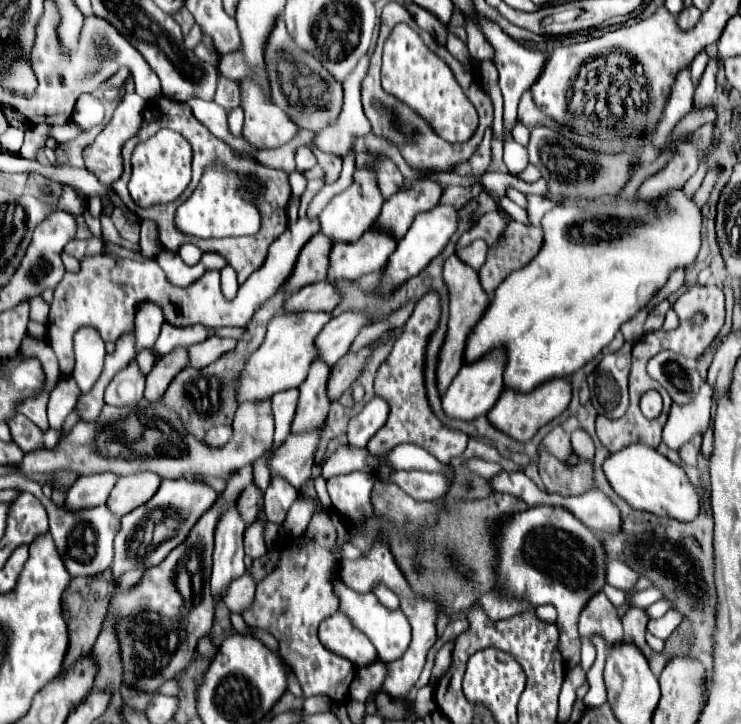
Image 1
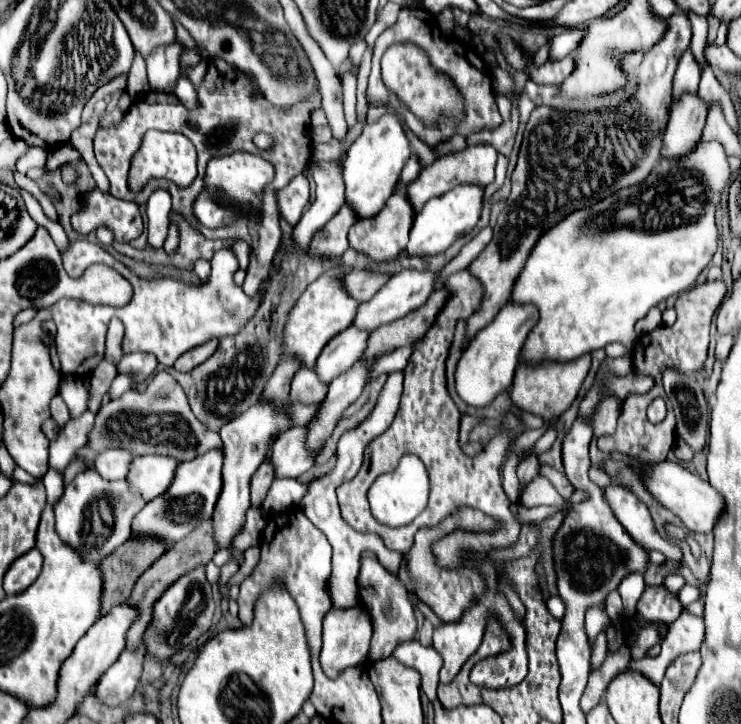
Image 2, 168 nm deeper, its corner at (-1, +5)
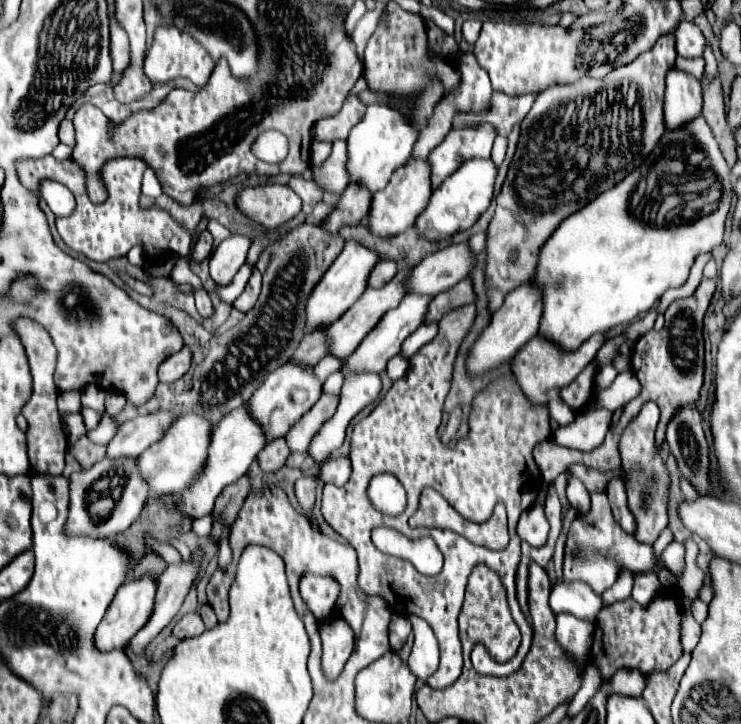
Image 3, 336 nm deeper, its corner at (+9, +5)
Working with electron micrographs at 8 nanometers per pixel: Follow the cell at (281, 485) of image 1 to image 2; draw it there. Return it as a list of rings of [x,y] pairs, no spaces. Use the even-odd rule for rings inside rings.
[[[304,427],[288,429],[278,437],[272,451],[272,465],[274,465],[274,477],[300,477],[314,465],[314,457],[308,457],[308,451],[304,449]]]

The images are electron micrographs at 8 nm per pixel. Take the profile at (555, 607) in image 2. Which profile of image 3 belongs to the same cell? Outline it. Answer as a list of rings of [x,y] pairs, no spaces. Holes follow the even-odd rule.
[[[560,581],[552,587],[550,607],[555,614],[572,613],[580,619],[596,621],[600,605],[600,597],[582,581]]]

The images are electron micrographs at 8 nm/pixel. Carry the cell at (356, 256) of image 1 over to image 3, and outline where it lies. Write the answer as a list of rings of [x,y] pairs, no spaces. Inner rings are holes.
[[[410,157],[410,161],[406,161],[406,165],[402,165],[402,169],[394,171],[394,177],[386,185],[386,189],[382,189],[374,195],[372,209],[370,209],[372,233],[376,233],[380,237],[392,237],[392,235],[406,231],[408,227],[412,227],[416,223],[416,219],[422,213],[422,207],[426,207],[426,201],[430,199],[430,195],[432,195],[432,185],[430,185],[428,159]]]

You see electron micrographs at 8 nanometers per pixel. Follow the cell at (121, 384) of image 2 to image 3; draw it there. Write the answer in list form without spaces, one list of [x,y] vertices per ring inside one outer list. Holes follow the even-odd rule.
[[[83,408],[80,410],[80,415],[82,415],[82,419],[84,419],[84,423],[86,423],[86,431],[90,431],[90,429],[94,429],[98,423],[100,423],[100,415],[96,413],[96,411],[92,409]]]

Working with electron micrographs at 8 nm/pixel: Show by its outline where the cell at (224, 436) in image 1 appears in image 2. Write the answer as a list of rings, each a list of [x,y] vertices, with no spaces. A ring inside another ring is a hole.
[[[258,401],[248,411],[244,411],[240,417],[228,421],[220,429],[220,437],[224,441],[224,467],[222,467],[222,493],[218,497],[212,523],[214,523],[214,537],[218,549],[230,549],[234,545],[234,539],[242,533],[246,523],[246,511],[250,509],[250,491],[248,483],[258,465],[264,461],[266,445],[270,437],[278,431],[288,429],[288,419],[284,409],[276,411],[268,401]]]

